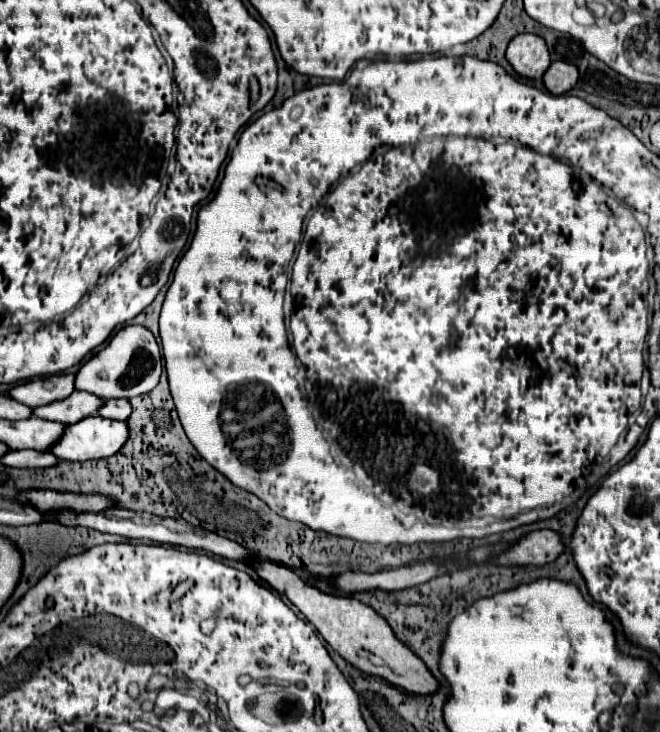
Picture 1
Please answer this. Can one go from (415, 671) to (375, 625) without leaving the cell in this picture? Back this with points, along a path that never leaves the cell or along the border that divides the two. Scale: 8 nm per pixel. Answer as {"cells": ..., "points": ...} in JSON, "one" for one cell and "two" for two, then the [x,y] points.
{"cells":"one","points":[[385,654]]}

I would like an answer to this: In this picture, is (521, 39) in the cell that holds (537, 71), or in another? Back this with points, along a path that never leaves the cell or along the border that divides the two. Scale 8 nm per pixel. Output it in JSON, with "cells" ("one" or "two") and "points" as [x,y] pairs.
{"cells":"one","points":[[528,55]]}

